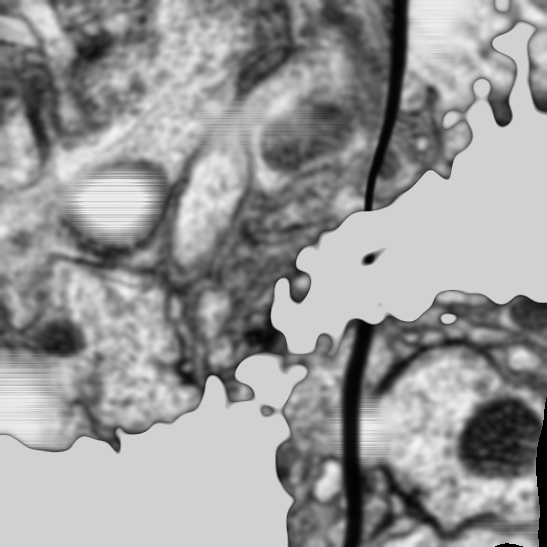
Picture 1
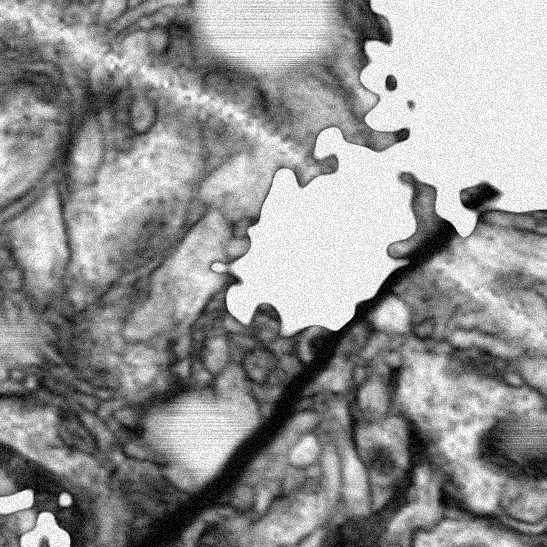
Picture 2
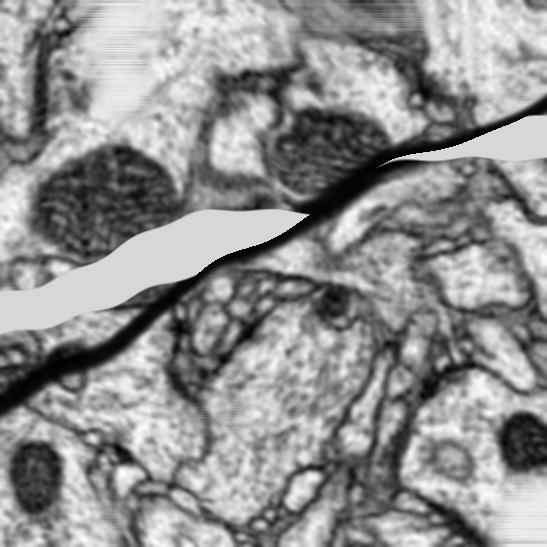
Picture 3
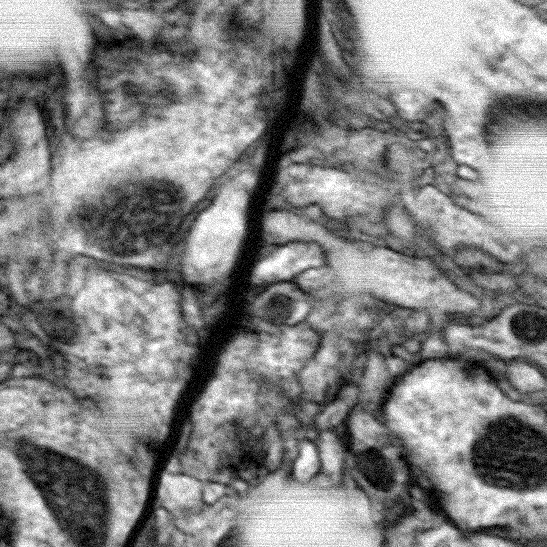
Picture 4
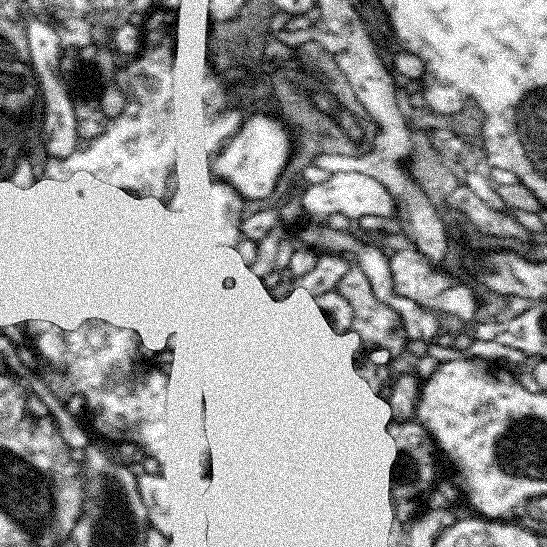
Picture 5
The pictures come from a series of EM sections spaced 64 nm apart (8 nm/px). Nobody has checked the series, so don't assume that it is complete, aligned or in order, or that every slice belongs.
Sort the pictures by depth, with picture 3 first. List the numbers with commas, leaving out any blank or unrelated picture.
3, 1, 4, 5, 2

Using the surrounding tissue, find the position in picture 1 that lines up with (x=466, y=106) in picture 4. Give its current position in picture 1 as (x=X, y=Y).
(x=458, y=97)

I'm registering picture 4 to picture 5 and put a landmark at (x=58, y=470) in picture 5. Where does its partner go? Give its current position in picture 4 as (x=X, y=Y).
(x=105, y=472)

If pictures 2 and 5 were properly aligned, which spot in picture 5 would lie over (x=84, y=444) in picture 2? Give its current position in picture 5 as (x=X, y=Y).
(x=45, y=425)

